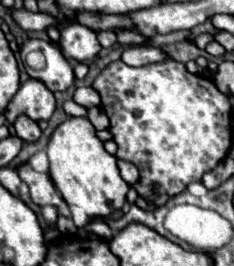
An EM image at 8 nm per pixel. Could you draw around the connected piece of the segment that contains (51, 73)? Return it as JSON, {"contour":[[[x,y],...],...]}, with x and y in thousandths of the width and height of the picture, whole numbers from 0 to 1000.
{"contour":[[[128,143],[94,165],[85,211],[111,211],[137,188],[171,188],[197,211],[197,256],[171,263],[171,271],[145,271],[145,263],[120,256],[111,271],[120,271],[128,293],[154,293],[154,301],[188,308],[205,323],[205,338],[222,338],[222,346],[282,338],[291,323],[308,323],[308,308],[316,308],[308,241],[265,211],[265,195],[231,165],[197,158],[197,150]]]}

